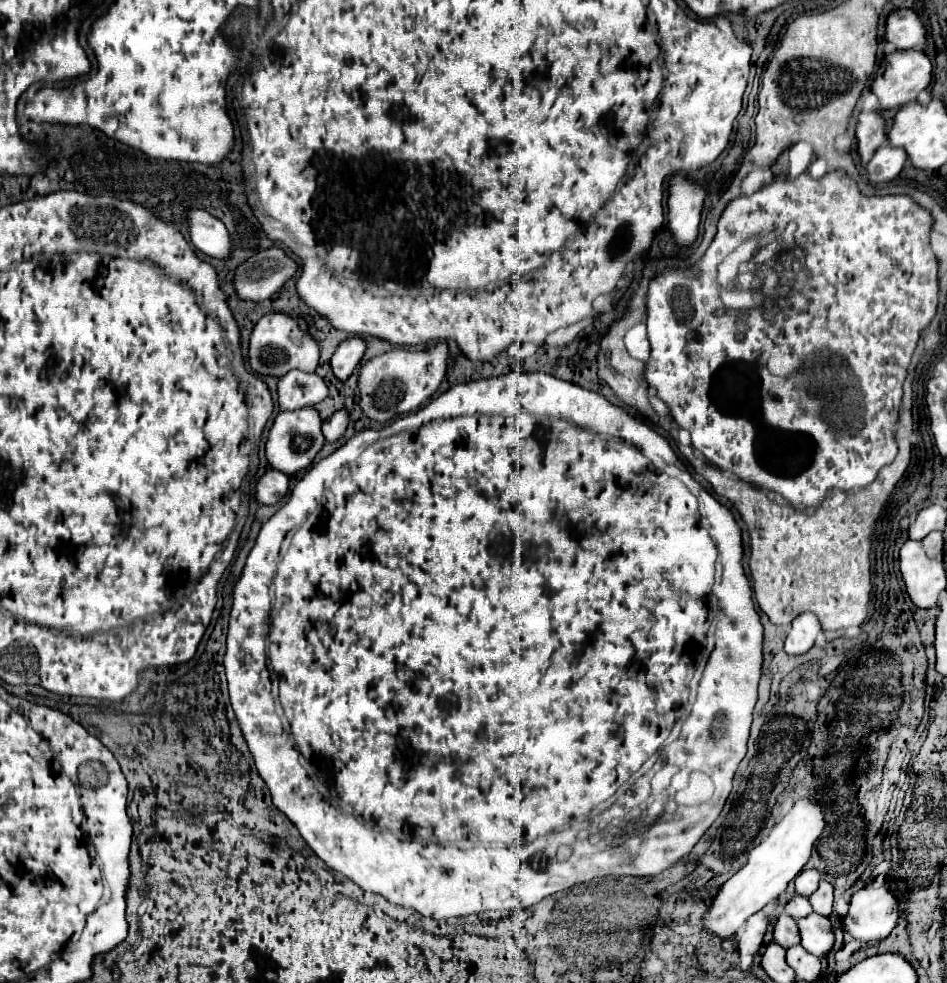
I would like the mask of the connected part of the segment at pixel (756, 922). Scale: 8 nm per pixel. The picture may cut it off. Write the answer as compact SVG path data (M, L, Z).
M759 912L759 914L753 914L745 924L743 928L739 930L737 934L737 952L739 956L755 956L761 942L763 942L763 934L767 930L767 912Z

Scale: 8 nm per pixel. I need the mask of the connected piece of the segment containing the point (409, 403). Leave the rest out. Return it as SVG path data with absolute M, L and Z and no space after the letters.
M439 344L437 350L411 352L395 348L381 356L371 358L359 370L359 406L363 414L375 422L391 422L397 416L413 412L439 388L445 376L447 344Z

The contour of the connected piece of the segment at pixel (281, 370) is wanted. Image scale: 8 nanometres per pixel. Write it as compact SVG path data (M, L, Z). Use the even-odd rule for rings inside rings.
M265 314L253 328L249 338L249 366L259 376L275 376L281 378L289 370L315 372L319 362L319 346L317 342L295 328L295 320L287 314Z

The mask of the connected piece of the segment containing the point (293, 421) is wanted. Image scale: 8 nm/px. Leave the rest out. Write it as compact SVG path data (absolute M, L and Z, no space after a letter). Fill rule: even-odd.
M301 408L295 412L279 412L277 418L273 420L273 426L267 434L265 442L265 456L271 468L283 470L283 474L293 476L295 472L307 468L315 454L323 448L325 438L321 434L321 418L315 408Z

